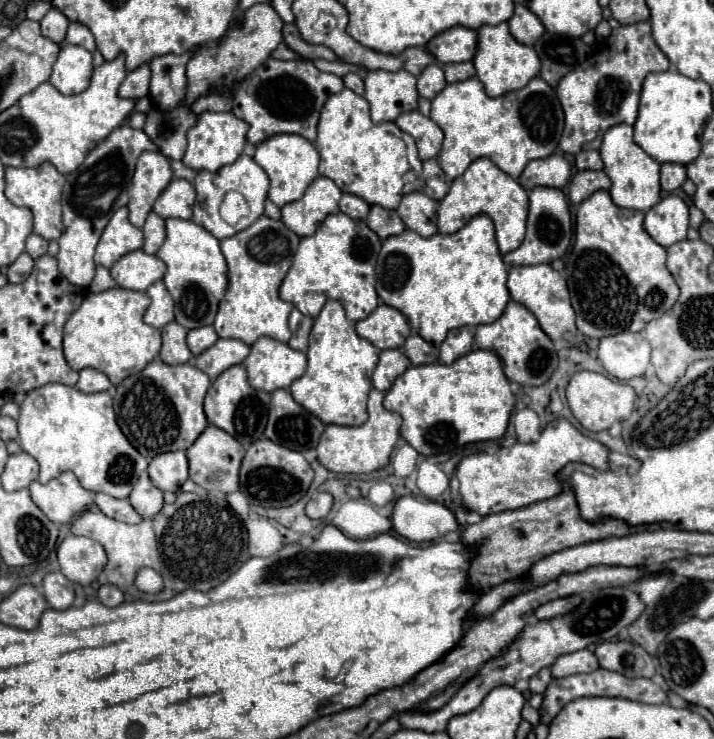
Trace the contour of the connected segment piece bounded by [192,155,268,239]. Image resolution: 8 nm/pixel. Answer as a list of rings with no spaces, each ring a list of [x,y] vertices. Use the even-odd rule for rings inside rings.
[[[240,155],[232,165],[224,165],[218,171],[200,171],[194,179],[194,189],[196,189],[196,205],[194,205],[192,221],[196,225],[208,229],[216,239],[226,239],[226,237],[232,237],[238,231],[250,227],[264,213],[264,201],[266,201],[266,195],[268,195],[268,175],[252,157]],[[228,191],[242,193],[246,197],[248,205],[250,205],[250,215],[246,219],[242,219],[238,225],[226,223],[218,213],[218,207],[220,207],[220,203],[222,203],[222,199]]]

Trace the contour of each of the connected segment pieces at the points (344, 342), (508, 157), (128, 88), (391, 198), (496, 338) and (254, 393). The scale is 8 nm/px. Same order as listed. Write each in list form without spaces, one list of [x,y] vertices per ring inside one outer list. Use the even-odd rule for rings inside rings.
[[[326,301],[320,315],[314,319],[308,349],[308,369],[290,387],[292,397],[306,411],[312,411],[322,423],[362,425],[368,419],[366,401],[372,389],[372,371],[378,363],[380,349],[354,331],[354,323],[346,319],[340,301]]]
[[[476,77],[450,83],[432,99],[430,117],[444,131],[438,163],[444,169],[448,183],[460,177],[478,157],[492,159],[504,173],[518,179],[528,161],[548,157],[558,149],[564,127],[564,113],[556,91],[540,77],[534,77],[526,87],[496,99],[484,93],[484,85]]]
[[[140,65],[138,69],[126,75],[126,79],[120,85],[118,95],[124,99],[142,99],[148,93],[148,85],[150,85],[150,67]]]
[[[350,89],[332,95],[318,123],[314,147],[320,153],[320,175],[332,179],[344,193],[354,193],[370,205],[396,209],[406,193],[424,187],[422,161],[414,139],[396,127],[396,123],[374,123],[368,101]]]
[[[510,301],[506,305],[506,311],[502,313],[502,317],[498,321],[488,323],[488,325],[478,325],[474,339],[480,349],[494,351],[502,359],[506,377],[516,383],[544,385],[558,365],[558,355],[554,351],[554,343],[540,329],[536,317],[524,305],[520,305],[516,301]]]
[[[234,365],[226,369],[208,389],[204,399],[204,413],[208,417],[208,423],[224,429],[230,433],[236,441],[240,441],[244,447],[254,443],[256,439],[262,439],[266,419],[268,419],[268,405],[270,405],[270,393],[258,391],[250,387],[246,379],[244,365]]]

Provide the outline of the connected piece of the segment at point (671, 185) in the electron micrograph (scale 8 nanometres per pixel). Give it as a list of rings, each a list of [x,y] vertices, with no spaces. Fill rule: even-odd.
[[[664,163],[660,169],[660,185],[666,193],[672,193],[676,189],[680,189],[686,181],[686,167],[684,165],[676,165],[676,163]]]

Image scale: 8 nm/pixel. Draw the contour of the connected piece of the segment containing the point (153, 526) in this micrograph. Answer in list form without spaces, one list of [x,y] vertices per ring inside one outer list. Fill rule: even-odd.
[[[181,487],[178,491],[162,491],[162,493],[164,504],[172,505],[164,505],[164,509],[158,515],[144,519],[138,525],[128,525],[110,519],[98,507],[90,507],[80,517],[74,519],[70,533],[100,541],[108,555],[108,565],[98,577],[102,585],[104,583],[116,585],[120,591],[132,595],[134,599],[166,601],[186,589],[198,589],[198,591],[214,589],[248,559],[246,529],[242,519],[232,509],[218,505],[212,507],[210,501],[202,499],[196,493],[186,493]],[[224,513],[228,513],[228,517],[220,517]],[[142,567],[152,567],[162,575],[166,585],[162,593],[148,595],[136,589],[134,579]]]

